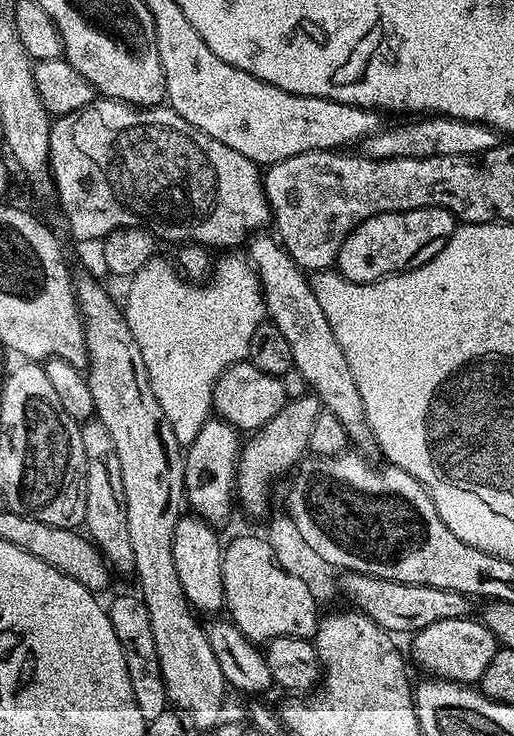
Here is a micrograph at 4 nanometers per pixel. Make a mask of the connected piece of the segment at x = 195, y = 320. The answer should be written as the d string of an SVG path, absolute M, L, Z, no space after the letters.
M224 254L215 261L210 275L203 282L193 282L185 278L178 271L177 265L168 260L153 258L148 260L141 268L127 281L128 297L122 300L122 311L124 321L130 326L130 334L134 334L134 342L138 342L138 350L142 350L142 362L146 362L146 374L150 378L150 390L154 390L154 398L158 398L158 406L162 406L162 414L166 414L166 422L170 422L170 430L174 430L174 438L182 446L190 445L194 438L198 438L198 430L213 415L212 395L217 378L228 369L231 364L239 364L248 360L248 343L254 338L254 330L265 323L266 309L264 306L264 291L260 288L260 277L256 275L255 268L243 255Z

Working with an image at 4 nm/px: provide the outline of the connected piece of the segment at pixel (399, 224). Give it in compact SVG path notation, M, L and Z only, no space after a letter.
M419 208L418 210L406 210L405 212L383 212L374 218L366 218L348 237L336 255L335 271L339 272L345 280L369 284L380 280L383 276L391 276L394 272L408 272L411 268L422 266L446 246L446 242L454 234L458 227L458 221L450 210L445 208Z

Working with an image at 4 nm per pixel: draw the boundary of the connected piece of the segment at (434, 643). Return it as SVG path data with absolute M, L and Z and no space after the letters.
M446 618L442 622L430 622L412 640L412 656L420 668L425 668L429 677L438 680L453 680L456 684L475 685L486 674L486 666L494 658L498 645L494 634L486 630L479 619Z

